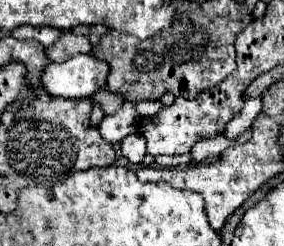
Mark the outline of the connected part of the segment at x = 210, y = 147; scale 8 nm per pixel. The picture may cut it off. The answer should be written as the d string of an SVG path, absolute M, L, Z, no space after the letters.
M248 129L248 131L244 131L244 133L242 133L240 137L236 137L236 139L228 139L228 137L224 137L224 135L218 135L218 137L212 137L212 139L204 139L204 141L200 141L200 143L196 143L196 145L192 147L192 151L190 151L192 163L200 163L200 161L204 161L204 159L218 157L218 155L222 155L224 149L230 149L230 147L234 147L234 145L246 143L246 141L250 139L250 135L252 135L252 131Z

